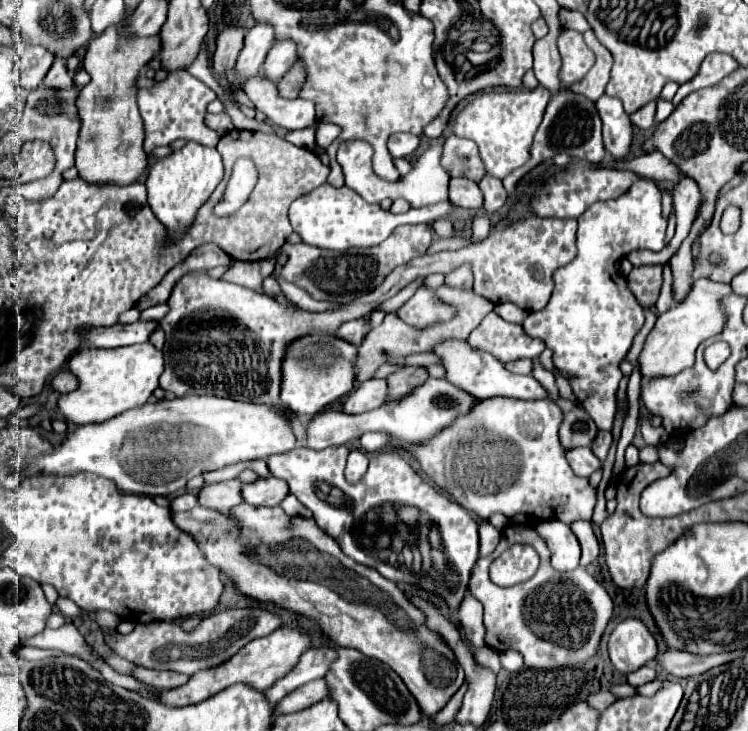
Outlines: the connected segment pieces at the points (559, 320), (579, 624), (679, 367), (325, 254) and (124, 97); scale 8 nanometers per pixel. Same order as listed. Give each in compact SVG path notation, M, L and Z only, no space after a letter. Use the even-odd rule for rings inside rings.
M639 179L639 181L637 181L625 195L621 195L619 199L593 203L593 205L579 217L579 231L577 231L577 249L579 249L579 253L577 253L577 257L575 257L571 263L567 263L565 267L559 267L559 269L555 271L555 275L553 275L553 277L555 277L555 289L553 289L553 297L551 297L551 301L547 303L547 307L545 307L543 311L529 313L529 315L525 317L525 321L523 321L525 333L531 335L531 337L543 339L545 345L547 345L547 349L553 351L553 363L555 363L555 367L561 369L561 371L567 371L567 373L573 377L573 379L571 379L571 387L573 387L573 391L575 391L575 395L577 395L581 407L591 415L591 419L595 421L595 425L597 425L599 429L607 429L607 431L613 429L613 421L615 421L615 413L617 413L615 391L617 391L617 385L619 385L619 381L621 381L621 377L623 377L623 373L619 371L619 363L621 363L623 357L627 355L627 351L629 351L629 347L631 347L631 343L633 343L633 337L639 333L639 329L643 327L643 321L645 321L643 309L641 309L641 307L635 307L635 297L633 297L633 293L628 289L625 277L620 276L616 271L615 261L621 259L621 257L625 257L625 255L629 255L629 253L635 251L635 249L661 251L663 247L665 247L665 219L663 219L663 215L661 215L661 191L657 189L657 185L655 185L651 179Z
M509 525L503 529L497 549L489 557L479 559L473 567L469 591L485 609L485 645L499 653L513 649L523 655L527 667L537 669L571 667L591 659L597 653L599 639L613 613L611 597L591 575L563 575L549 565L549 549L533 527ZM515 543L531 545L539 553L539 571L527 583L499 587L489 579L489 565Z
M697 279L683 303L657 315L657 323L647 335L643 351L637 359L643 381L657 379L657 377L671 377L693 365L695 349L699 347L699 343L717 335L725 325L725 315L721 311L719 299L729 293L731 293L731 285L717 283L711 279Z
M399 225L383 243L369 247L369 249L347 249L347 251L325 251L305 243L285 243L283 251L287 253L287 263L281 271L275 271L271 277L277 279L279 275L305 289L317 301L331 301L331 303L345 303L345 299L357 299L357 295L365 295L379 287L385 277L399 265L409 263L417 255L425 255L433 239L429 225Z
M121 25L109 27L105 33L99 37L93 37L85 55L85 71L91 75L91 83L85 85L77 97L77 109L79 109L79 119L81 119L81 131L79 131L79 141L77 141L77 151L75 151L75 167L79 171L79 177L91 185L129 185L141 179L141 175L147 169L147 153L143 151L143 119L137 109L135 101L135 79L139 71L149 63L149 59L159 53L161 43L159 37L145 37L145 39L119 39L117 29ZM121 145L127 145L125 151L119 151Z

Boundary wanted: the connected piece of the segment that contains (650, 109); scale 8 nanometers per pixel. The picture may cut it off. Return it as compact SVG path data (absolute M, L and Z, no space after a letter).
M653 101L653 103L641 107L639 111L635 111L631 115L631 123L637 125L637 127L641 127L641 129L653 127L655 125L655 105L657 105L657 101Z

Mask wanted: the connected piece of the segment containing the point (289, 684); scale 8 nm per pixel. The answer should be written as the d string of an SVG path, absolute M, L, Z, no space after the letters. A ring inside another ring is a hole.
M325 647L307 649L301 655L301 659L297 661L297 667L293 667L293 671L289 671L285 677L277 679L277 683L273 683L273 687L263 691L265 699L269 703L277 703L285 695L295 691L297 687L301 687L313 679L321 679L329 671L329 663L333 663L333 659L335 659L335 651L331 651L331 649L325 649Z

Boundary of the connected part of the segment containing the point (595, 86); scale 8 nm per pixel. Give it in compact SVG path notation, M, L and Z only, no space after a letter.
M587 31L584 40L589 49L595 53L595 65L589 69L589 73L585 75L585 79L569 85L569 91L585 95L587 99L597 101L603 93L605 93L605 85L609 81L609 71L613 65L613 57L611 53L597 41L597 37L593 35L593 31Z

